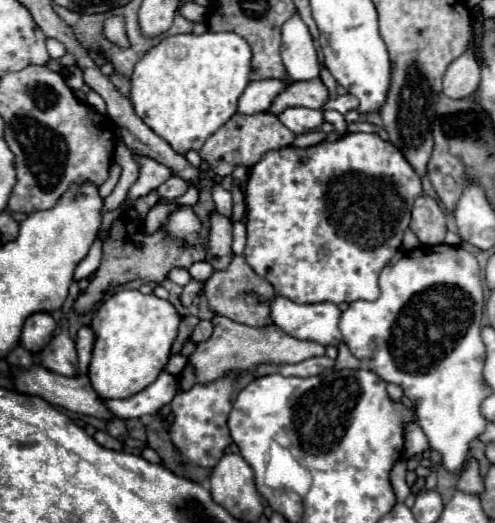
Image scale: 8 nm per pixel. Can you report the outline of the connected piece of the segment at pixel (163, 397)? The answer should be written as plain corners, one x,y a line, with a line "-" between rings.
162,372
156,378
156,382
152,382
142,392
130,396
130,398
124,398
124,400
106,400
106,406
116,416
120,416
122,420
142,418
142,416
148,416
148,414
156,414
162,406
172,402
172,398
176,394
174,384
176,384
176,378
166,374
166,372

